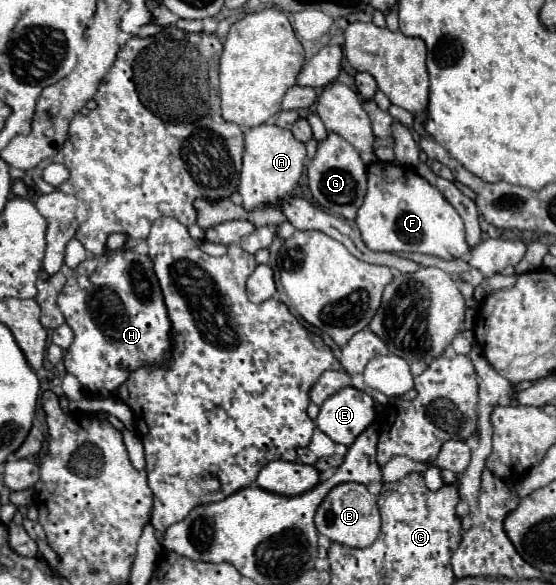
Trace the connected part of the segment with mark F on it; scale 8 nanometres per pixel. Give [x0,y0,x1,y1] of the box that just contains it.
[356,160,468,260]

